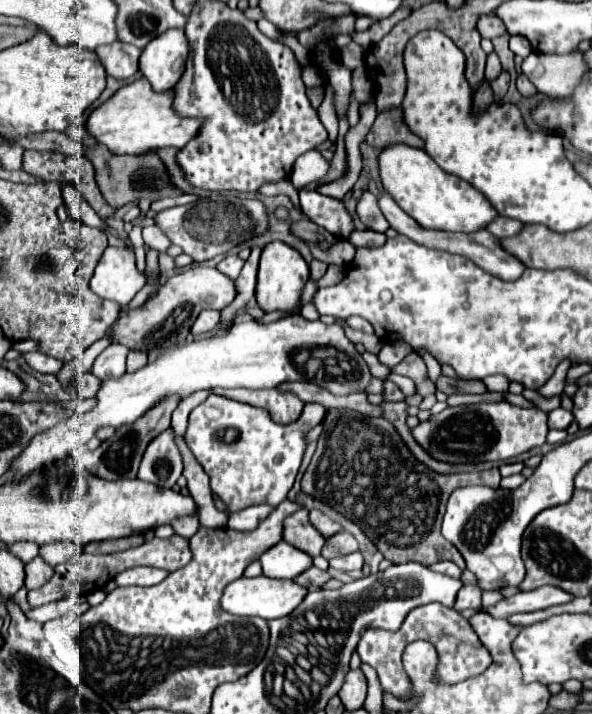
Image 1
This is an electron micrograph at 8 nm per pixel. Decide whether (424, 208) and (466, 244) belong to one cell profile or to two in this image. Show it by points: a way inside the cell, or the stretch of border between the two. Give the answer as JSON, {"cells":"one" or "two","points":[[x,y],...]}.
{"cells":"two","points":[[385,191],[424,229],[445,231],[453,234],[477,234],[477,232],[486,230]]}

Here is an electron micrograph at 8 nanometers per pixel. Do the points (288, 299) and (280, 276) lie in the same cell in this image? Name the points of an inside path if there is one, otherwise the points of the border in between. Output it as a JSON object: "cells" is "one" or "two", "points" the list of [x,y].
{"cells":"one","points":[[288,298]]}

